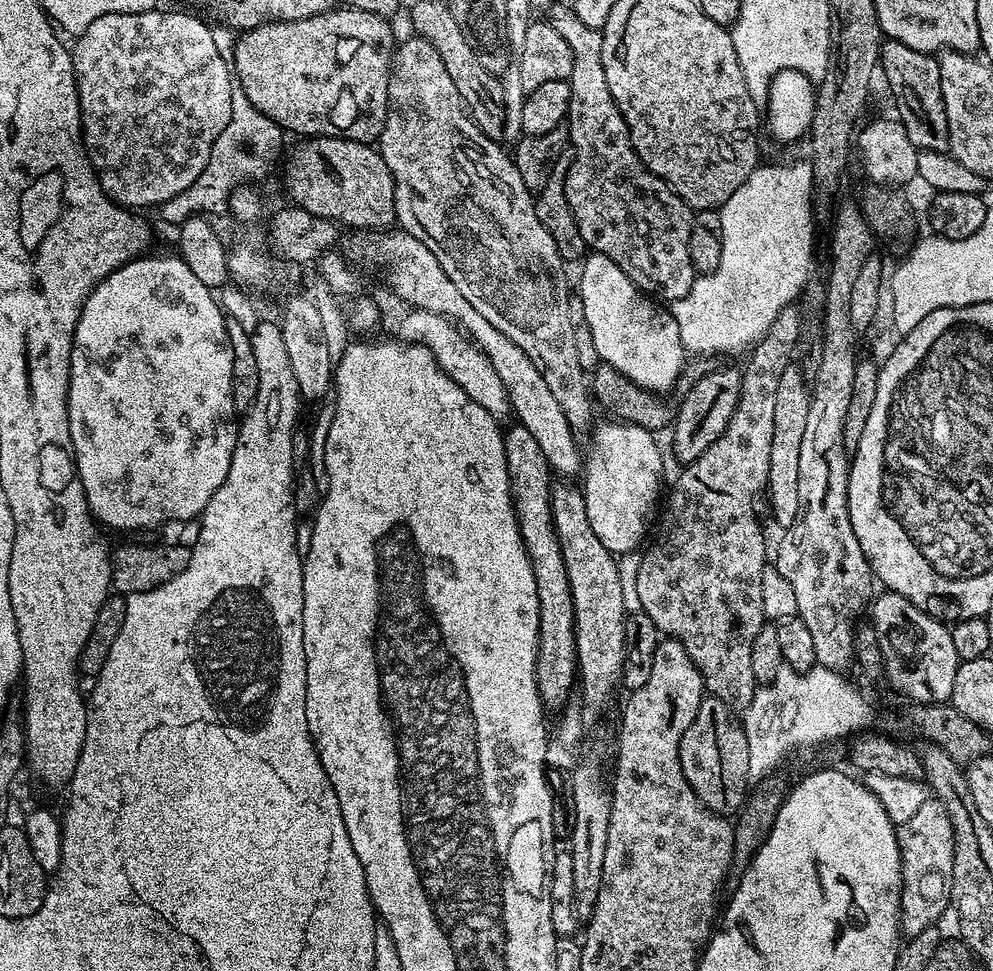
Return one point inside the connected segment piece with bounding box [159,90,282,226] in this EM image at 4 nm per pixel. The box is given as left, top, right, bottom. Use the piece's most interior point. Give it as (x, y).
(245, 151)

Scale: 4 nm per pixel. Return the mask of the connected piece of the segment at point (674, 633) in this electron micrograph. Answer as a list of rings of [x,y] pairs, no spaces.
[[[789,306],[776,315],[774,322],[756,341],[751,349],[753,352],[752,357],[748,360],[748,365],[742,368],[738,406],[722,434],[722,438],[715,440],[693,464],[679,469],[681,471],[680,477],[677,478],[676,485],[673,486],[672,493],[668,496],[668,505],[664,508],[664,521],[660,524],[660,533],[657,534],[656,541],[649,546],[648,553],[641,558],[640,565],[636,568],[636,596],[640,599],[639,607],[652,619],[654,626],[661,634],[678,641],[686,650],[686,654],[690,654],[694,666],[704,679],[707,695],[716,696],[729,706],[749,704],[758,687],[754,669],[750,666],[750,650],[754,646],[754,638],[758,638],[758,630],[762,630],[766,623],[762,610],[762,570],[766,567],[766,560],[764,560],[764,536],[760,533],[760,524],[756,521],[756,512],[752,507],[756,504],[756,495],[759,492],[761,495],[768,486],[771,434],[774,432],[774,402],[777,400],[778,382],[781,381],[782,372],[793,363],[793,352],[796,344],[800,341],[800,328],[802,326],[803,318],[799,307]]]

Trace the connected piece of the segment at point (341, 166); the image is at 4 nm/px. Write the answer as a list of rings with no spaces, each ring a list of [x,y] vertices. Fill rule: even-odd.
[[[313,136],[303,141],[302,148],[330,161],[332,172],[338,179],[340,187],[335,190],[337,203],[330,214],[333,221],[349,224],[352,230],[388,230],[396,224],[392,175],[371,143],[343,140],[341,136]]]

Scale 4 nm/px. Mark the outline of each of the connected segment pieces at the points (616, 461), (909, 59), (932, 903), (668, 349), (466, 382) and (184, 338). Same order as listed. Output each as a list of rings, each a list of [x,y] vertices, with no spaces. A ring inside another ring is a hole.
[[[623,422],[611,423],[600,429],[597,427],[591,433],[592,449],[586,452],[582,491],[590,530],[594,530],[598,542],[602,542],[609,552],[621,554],[634,551],[648,528],[648,515],[660,492],[660,471],[664,468],[664,460],[656,445],[657,437],[647,428]]]
[[[885,39],[880,45],[879,71],[884,71],[892,96],[896,99],[896,112],[899,123],[903,124],[910,142],[918,150],[948,152],[948,127],[946,126],[946,106],[940,81],[940,61],[935,55],[919,52],[897,40]]]
[[[925,799],[924,805],[909,818],[905,824],[899,825],[898,839],[900,841],[900,878],[902,881],[902,895],[900,898],[900,928],[901,933],[911,939],[935,925],[938,918],[951,903],[954,846],[958,832],[952,823],[952,817],[944,809],[939,799]]]
[[[601,252],[586,256],[580,268],[580,308],[584,311],[584,324],[588,327],[585,329],[592,337],[592,349],[597,357],[639,389],[652,394],[659,394],[667,388],[675,389],[686,365],[676,317],[671,311],[664,309],[663,312],[659,308],[661,305],[641,292],[613,260]]]
[[[415,309],[408,312],[409,316],[400,324],[399,335],[408,342],[419,342],[434,354],[440,369],[449,376],[454,383],[462,386],[466,394],[482,410],[497,418],[509,415],[510,405],[507,388],[503,384],[502,378],[498,376],[494,366],[488,361],[486,355],[474,345],[472,340],[453,321],[436,313],[427,312],[424,309]]]
[[[145,254],[128,264],[123,264],[89,294],[84,307],[80,309],[70,354],[68,421],[72,439],[72,458],[76,462],[76,472],[80,475],[84,487],[88,509],[103,527],[105,524],[108,528],[152,528],[155,524],[168,524],[171,520],[195,521],[218,490],[218,486],[226,482],[226,474],[230,470],[230,462],[236,449],[238,409],[234,406],[232,397],[234,354],[224,325],[226,316],[213,289],[198,282],[198,274],[190,270],[188,263],[179,254],[152,255]]]

